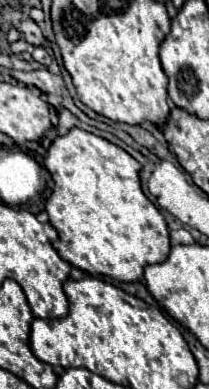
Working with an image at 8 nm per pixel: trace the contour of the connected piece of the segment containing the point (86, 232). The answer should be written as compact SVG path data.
M70 128L68 134L54 138L44 166L56 184L44 208L58 232L54 248L62 260L92 276L136 282L144 266L168 256L166 220L140 188L138 172L142 166L120 146L86 130Z

